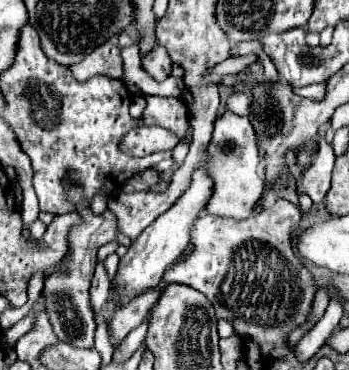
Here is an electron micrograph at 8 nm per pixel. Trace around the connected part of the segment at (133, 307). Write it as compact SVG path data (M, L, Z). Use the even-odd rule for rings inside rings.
M160 280L158 286L154 286L152 290L146 290L142 294L138 294L126 306L122 306L122 308L118 308L114 312L114 316L106 322L108 330L110 330L110 342L112 342L112 346L116 346L118 342L122 342L128 336L130 330L134 330L136 326L142 324L142 320L154 308L154 302L158 302L158 296L162 294L164 286L166 286L164 280Z

